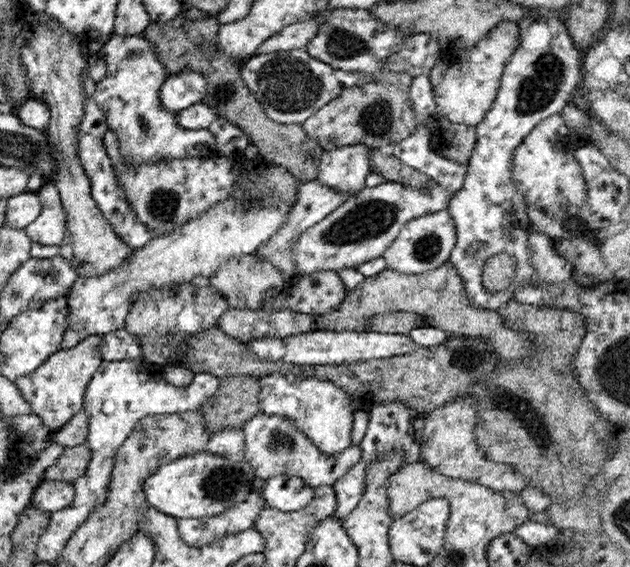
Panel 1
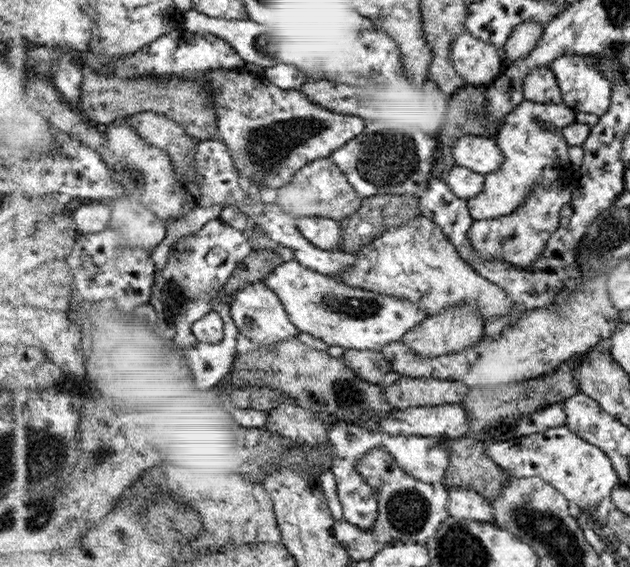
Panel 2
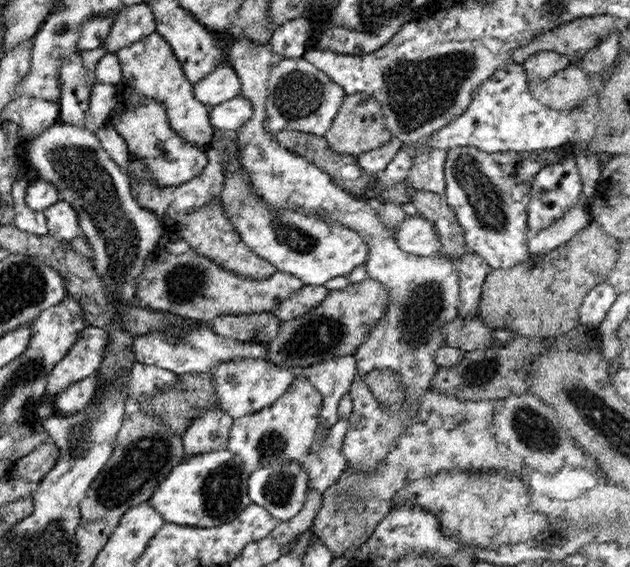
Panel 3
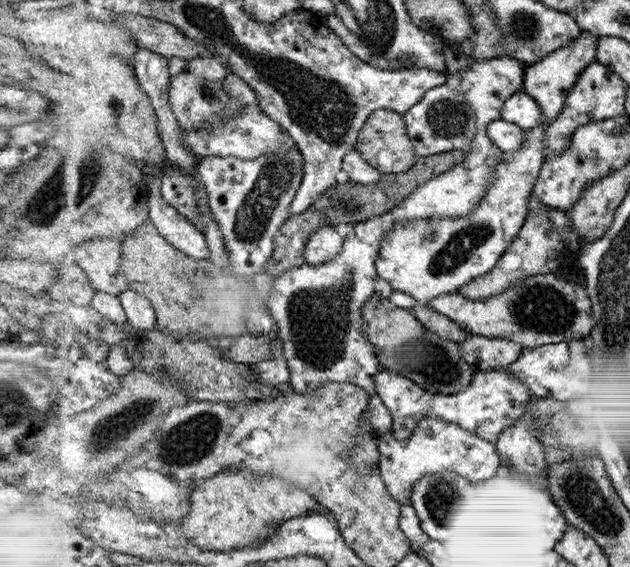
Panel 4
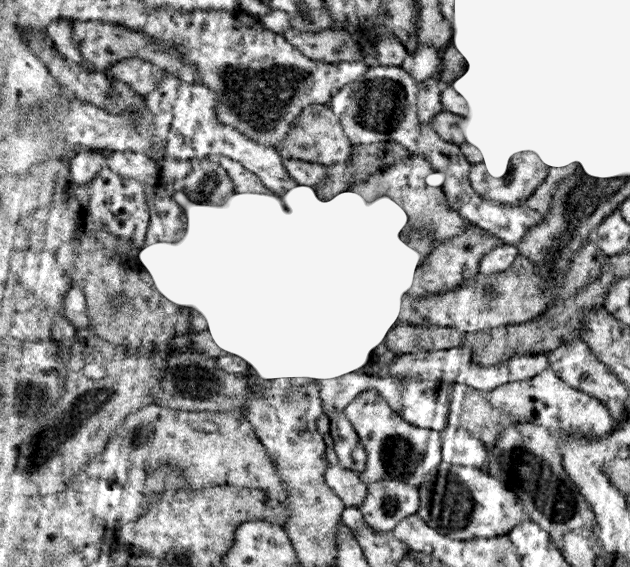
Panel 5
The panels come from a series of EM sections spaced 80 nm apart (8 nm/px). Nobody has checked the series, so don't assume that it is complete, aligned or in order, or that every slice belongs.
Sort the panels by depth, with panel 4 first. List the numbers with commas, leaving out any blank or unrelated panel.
4, 3, 5, 2, 1

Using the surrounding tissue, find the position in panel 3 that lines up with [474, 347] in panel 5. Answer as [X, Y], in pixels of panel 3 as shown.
[200, 334]

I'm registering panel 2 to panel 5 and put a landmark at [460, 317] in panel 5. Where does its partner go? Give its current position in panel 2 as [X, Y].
[470, 371]

